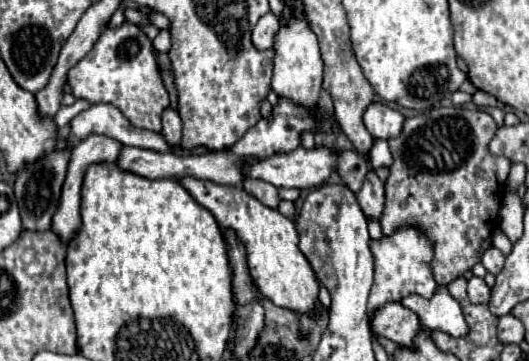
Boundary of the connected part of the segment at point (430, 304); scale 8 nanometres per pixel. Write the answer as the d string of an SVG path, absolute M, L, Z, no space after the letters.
M437 285L431 299L409 295L401 299L401 303L419 315L425 329L437 329L451 337L465 337L469 333L469 325L465 321L461 305L449 295L445 285Z

